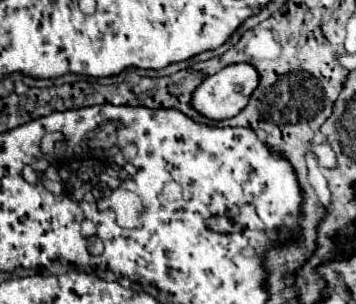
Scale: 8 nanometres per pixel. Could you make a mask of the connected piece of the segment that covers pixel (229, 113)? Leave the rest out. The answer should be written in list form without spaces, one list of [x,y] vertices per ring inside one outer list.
[[[235,63],[207,77],[193,93],[191,105],[209,119],[235,117],[259,85],[259,73],[249,63]]]

